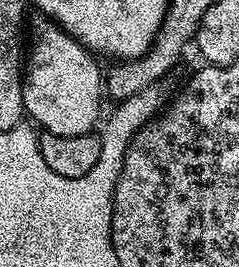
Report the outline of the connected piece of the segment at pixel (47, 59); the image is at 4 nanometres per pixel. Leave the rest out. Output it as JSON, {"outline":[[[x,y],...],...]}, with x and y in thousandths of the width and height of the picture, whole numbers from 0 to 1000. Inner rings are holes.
{"outline":[[[151,64],[117,127],[92,296],[96,416],[184,479],[197,506],[372,506],[414,461],[418,360],[435,352],[427,262],[372,184],[305,146],[222,75]],[[410,449],[410,453],[406,453]],[[397,472],[397,479],[389,479]]]}

